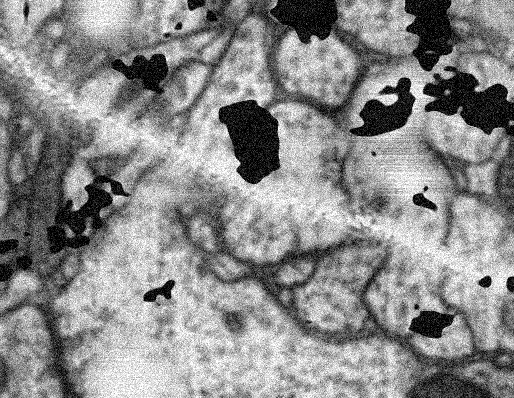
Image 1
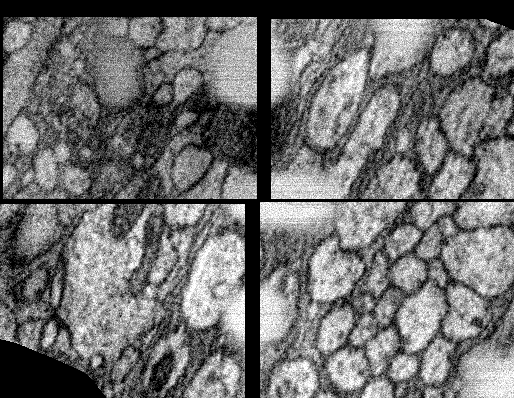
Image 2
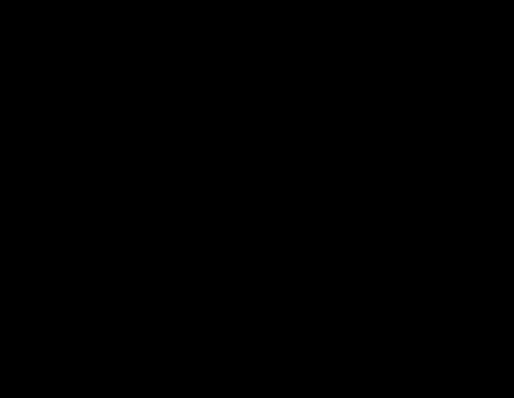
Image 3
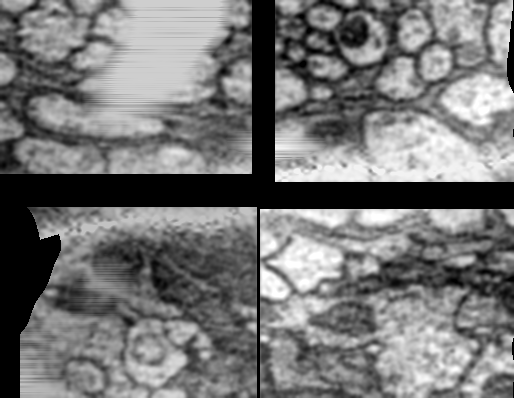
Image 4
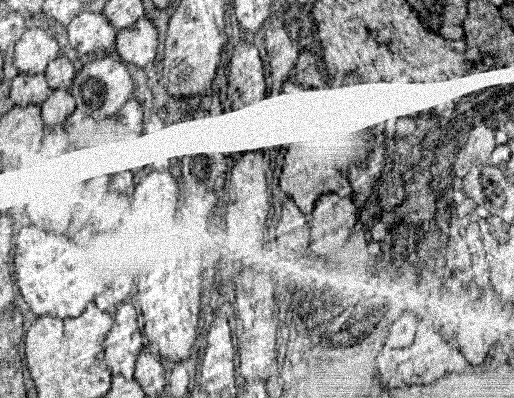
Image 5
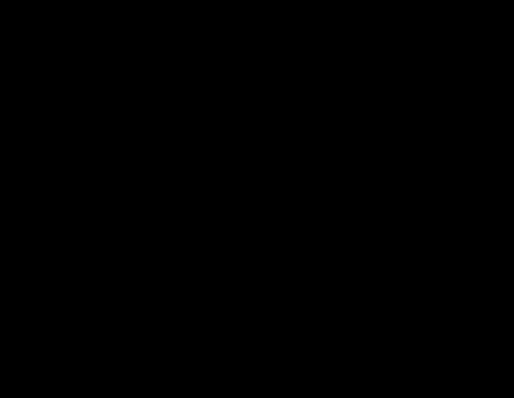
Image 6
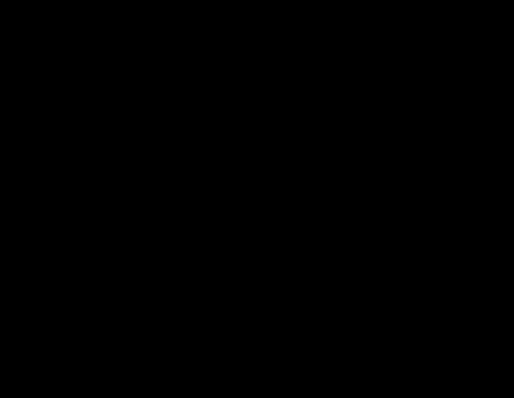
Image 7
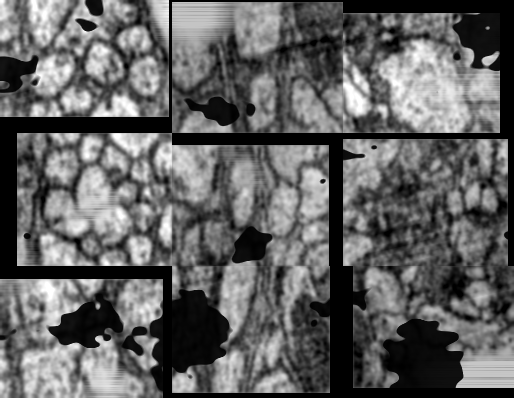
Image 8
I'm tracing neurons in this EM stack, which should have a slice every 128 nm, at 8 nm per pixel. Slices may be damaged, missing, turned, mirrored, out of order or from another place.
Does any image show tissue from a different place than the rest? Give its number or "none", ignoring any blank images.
1

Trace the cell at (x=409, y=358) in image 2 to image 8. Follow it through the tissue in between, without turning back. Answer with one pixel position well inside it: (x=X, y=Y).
(x=91, y=144)

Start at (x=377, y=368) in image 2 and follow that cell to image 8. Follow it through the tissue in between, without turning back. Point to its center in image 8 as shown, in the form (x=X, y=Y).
(x=115, y=162)

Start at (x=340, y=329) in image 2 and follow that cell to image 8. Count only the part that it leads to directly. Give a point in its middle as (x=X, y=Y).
(x=166, y=156)

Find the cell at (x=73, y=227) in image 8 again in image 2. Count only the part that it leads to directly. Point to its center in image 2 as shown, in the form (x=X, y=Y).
(x=468, y=312)

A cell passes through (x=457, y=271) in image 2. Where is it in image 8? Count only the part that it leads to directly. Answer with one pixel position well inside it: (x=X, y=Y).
(x=51, y=305)

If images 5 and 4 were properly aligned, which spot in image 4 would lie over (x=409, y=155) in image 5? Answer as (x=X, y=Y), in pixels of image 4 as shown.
(x=327, y=364)

